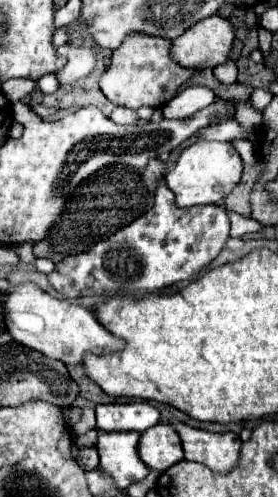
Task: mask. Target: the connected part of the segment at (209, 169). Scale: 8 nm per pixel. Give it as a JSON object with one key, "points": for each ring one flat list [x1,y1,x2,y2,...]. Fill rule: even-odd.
{"points":[[196,141,180,153,176,165,166,173,166,185,176,195,178,207,208,205,208,203,222,203,232,191,232,187,238,183,240,175,242,175,242,159,230,143]]}

